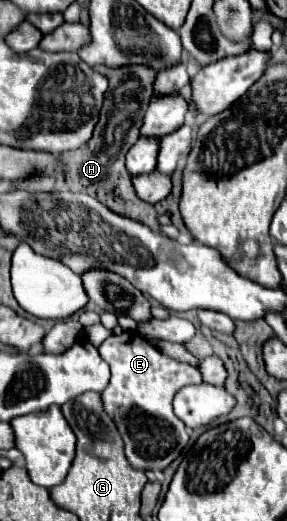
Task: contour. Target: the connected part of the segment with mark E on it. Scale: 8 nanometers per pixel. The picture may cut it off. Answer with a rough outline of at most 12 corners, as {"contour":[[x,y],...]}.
{"contour":[[139,332],[99,350],[127,460],[165,470],[189,442],[173,396],[201,372]]}

